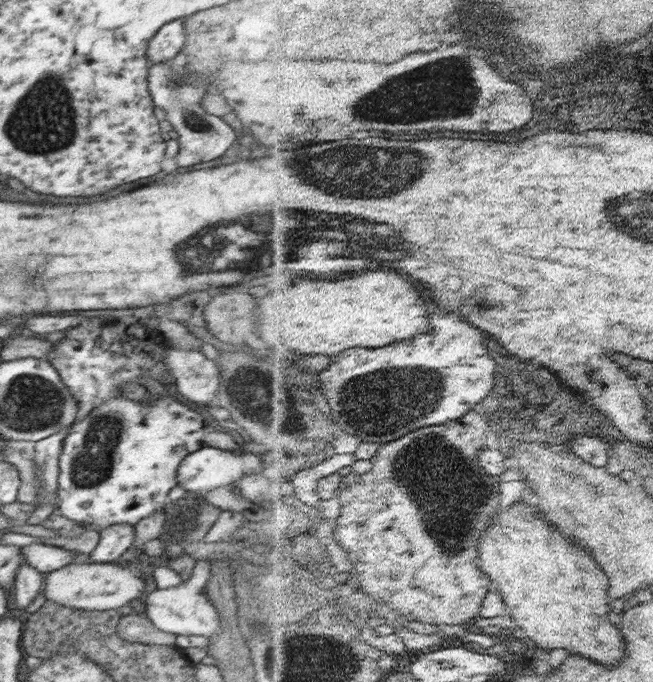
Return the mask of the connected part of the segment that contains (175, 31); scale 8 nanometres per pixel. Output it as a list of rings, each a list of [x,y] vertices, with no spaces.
[[[180,20],[168,22],[158,30],[156,38],[152,38],[152,42],[148,44],[147,48],[150,64],[170,60],[170,58],[174,58],[174,52],[176,54],[180,52],[180,48],[184,46],[184,40],[186,40],[185,26],[182,26]]]

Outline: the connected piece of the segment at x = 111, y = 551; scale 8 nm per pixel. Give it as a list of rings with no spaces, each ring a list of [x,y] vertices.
[[[112,525],[99,530],[99,543],[89,555],[92,563],[106,563],[120,559],[133,546],[135,525]]]

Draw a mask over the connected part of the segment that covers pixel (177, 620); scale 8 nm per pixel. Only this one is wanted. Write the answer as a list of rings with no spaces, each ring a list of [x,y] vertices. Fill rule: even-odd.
[[[205,554],[196,557],[196,563],[192,575],[187,581],[181,581],[178,586],[172,588],[155,589],[146,596],[146,616],[154,623],[156,628],[177,634],[177,636],[209,636],[218,630],[219,616],[216,607],[202,593],[206,588],[208,579],[212,573],[209,572],[211,562]]]

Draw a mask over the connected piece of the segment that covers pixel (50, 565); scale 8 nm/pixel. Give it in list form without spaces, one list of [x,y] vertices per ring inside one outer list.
[[[32,543],[31,545],[20,547],[20,550],[24,553],[27,563],[41,573],[52,572],[74,562],[72,551],[62,547],[44,543]]]

